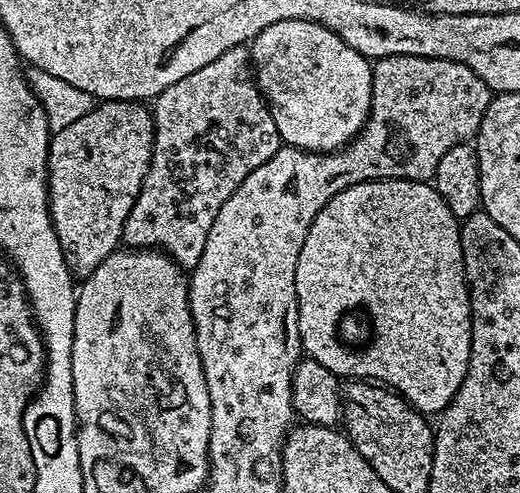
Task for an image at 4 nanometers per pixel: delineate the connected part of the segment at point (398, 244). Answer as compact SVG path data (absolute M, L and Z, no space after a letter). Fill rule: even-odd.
M379 178L375 182L358 182L341 192L337 192L337 196L333 196L329 200L329 204L325 204L325 208L321 208L321 212L317 212L313 224L309 224L309 236L305 236L305 245L301 248L301 256L297 256L295 283L297 284L299 340L302 353L306 357L317 360L317 364L325 364L325 368L329 368L329 372L333 372L341 380L370 380L376 384L382 384L398 392L420 414L424 416L438 416L442 414L443 409L453 400L457 388L461 388L461 380L465 380L465 372L469 368L469 356L471 355L471 291L467 289L467 277L463 271L463 253L461 252L461 236L459 235L460 225L460 219L456 218L453 212L449 212L449 204L445 204L445 200L441 200L441 196L437 193L431 182L414 182L404 178Z

